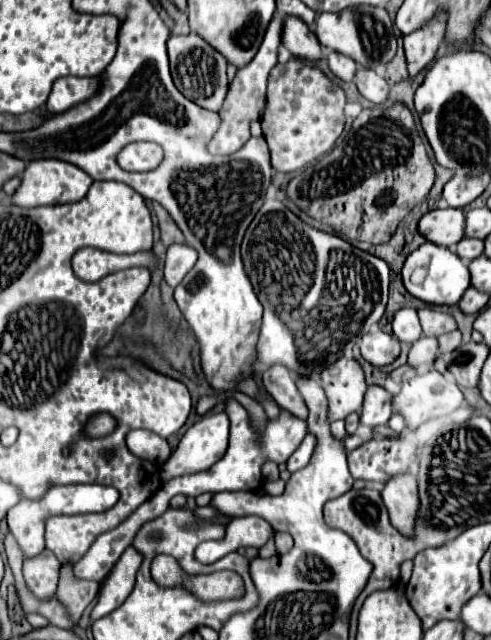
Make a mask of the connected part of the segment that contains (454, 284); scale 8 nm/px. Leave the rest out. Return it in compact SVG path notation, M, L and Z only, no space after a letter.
M426 241L414 253L408 255L408 259L402 267L402 283L412 297L416 297L424 303L454 305L460 301L464 291L470 287L470 271L452 249Z

